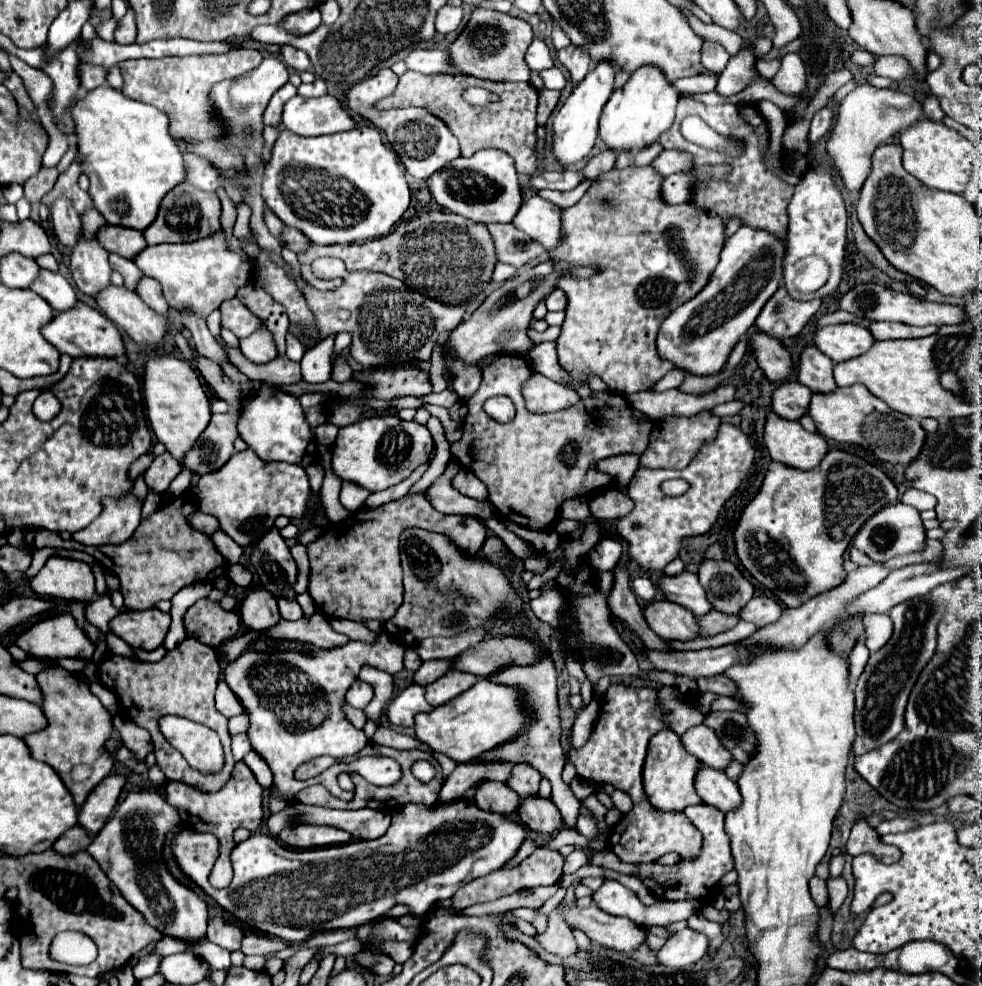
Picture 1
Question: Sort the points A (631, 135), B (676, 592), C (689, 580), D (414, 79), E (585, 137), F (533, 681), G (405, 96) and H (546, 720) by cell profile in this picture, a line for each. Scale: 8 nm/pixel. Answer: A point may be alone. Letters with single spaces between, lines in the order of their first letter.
A
B C
D G
E
F H

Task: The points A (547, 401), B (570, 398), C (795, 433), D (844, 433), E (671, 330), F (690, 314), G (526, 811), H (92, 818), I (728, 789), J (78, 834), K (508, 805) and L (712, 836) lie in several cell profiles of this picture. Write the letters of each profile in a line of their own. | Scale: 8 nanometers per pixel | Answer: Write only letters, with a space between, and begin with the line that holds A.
A B
C
D
E F
G
H
I
J
K
L

